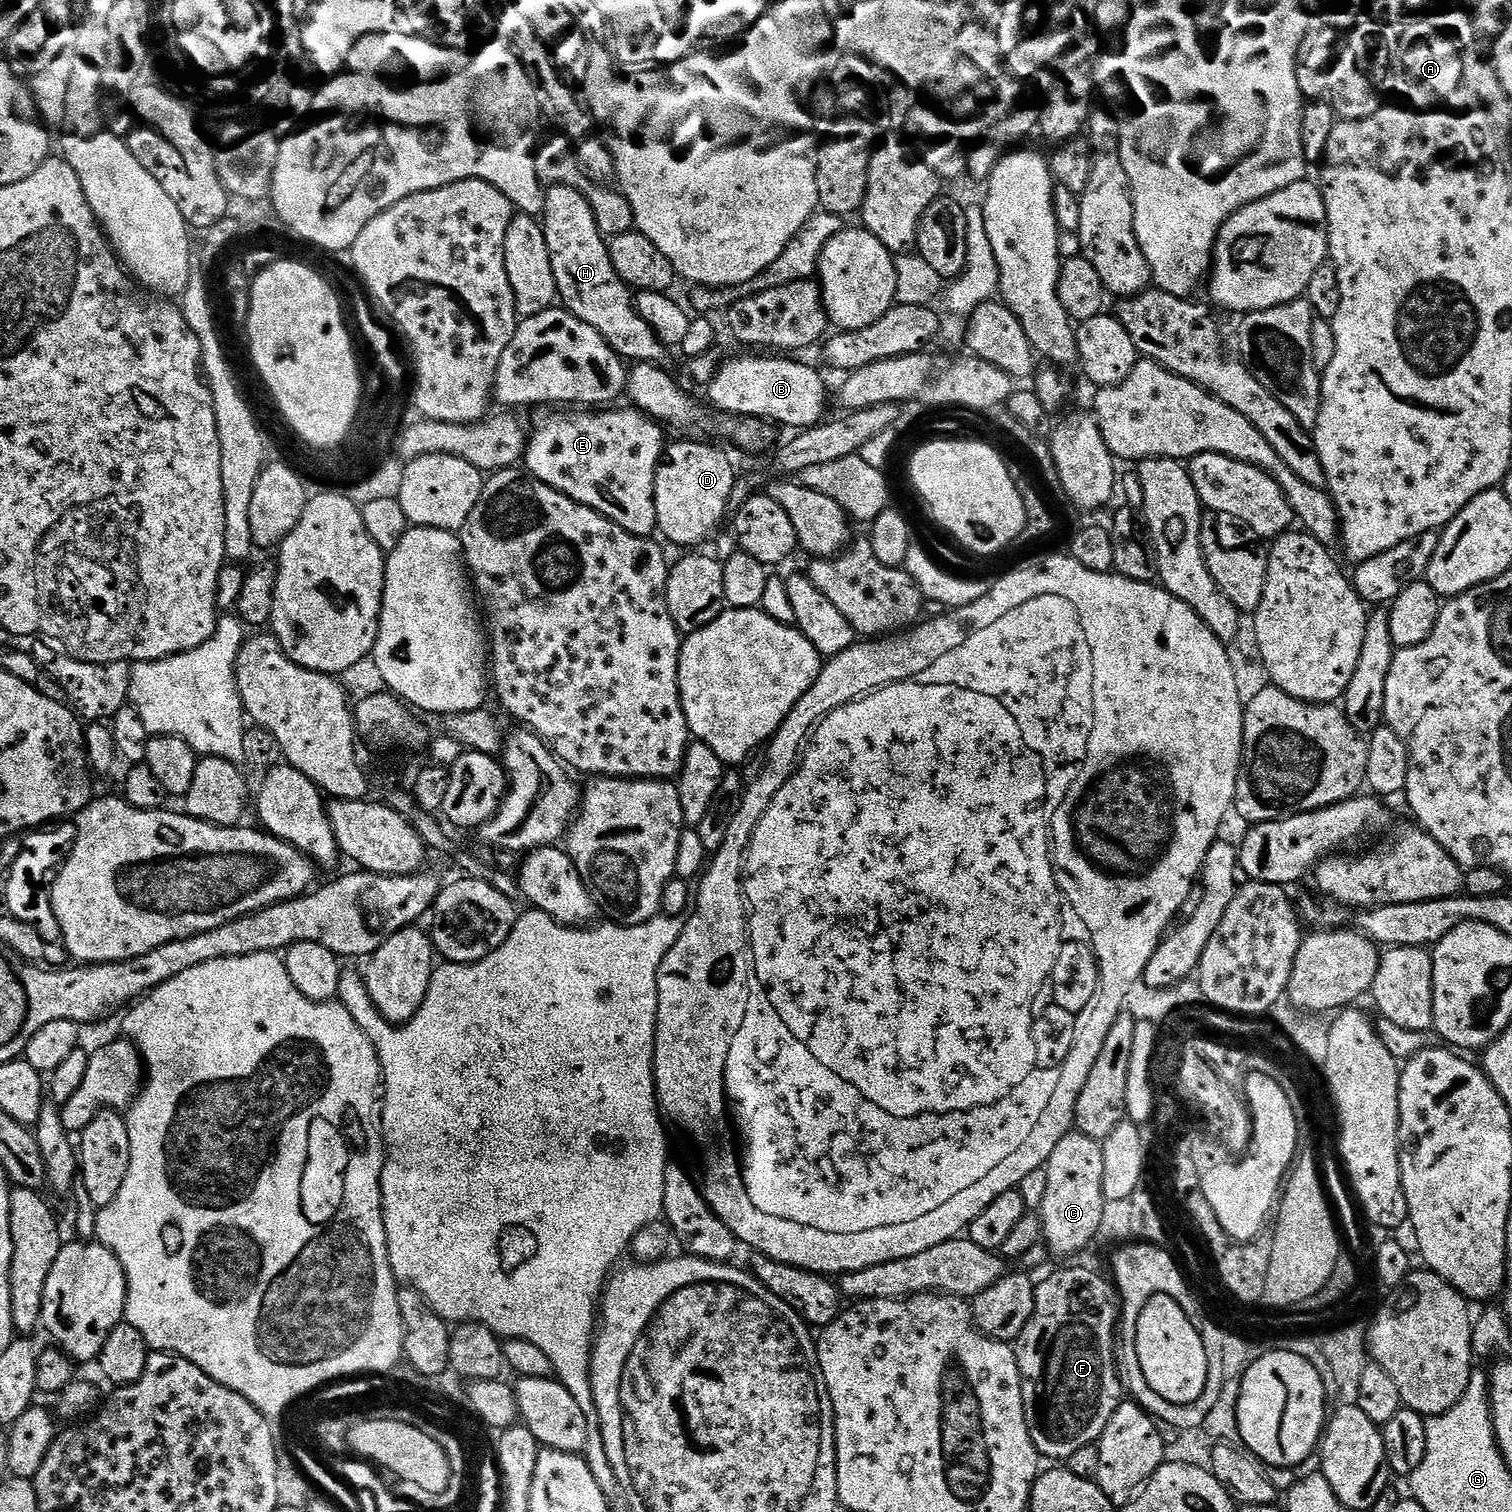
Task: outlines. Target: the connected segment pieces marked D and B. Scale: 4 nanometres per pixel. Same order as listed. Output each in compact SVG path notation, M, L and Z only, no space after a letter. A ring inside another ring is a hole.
M688 440L682 441L681 444L669 443L667 447L665 447L660 464L656 468L656 481L654 482L654 506L656 507L656 527L658 529L659 535L664 535L665 538L663 537L663 539L667 541L669 545L671 545L670 543L681 544L681 546L684 547L684 550L695 549L692 547L694 547L695 544L702 543L703 540L706 539L707 536L710 535L711 532L723 522L724 515L726 515L727 512L729 515L730 505L732 502L732 491L734 490L737 479L738 472L735 472L735 470L732 469L731 462L728 461L718 449L711 448L711 446L708 444L691 444L691 442Z
M744 354L733 360L725 359L712 381L706 386L708 400L717 408L717 413L729 416L753 416L755 420L771 422L773 425L785 424L792 430L812 428L825 419L828 408L828 388L820 381L820 376L800 358L789 358L784 354Z

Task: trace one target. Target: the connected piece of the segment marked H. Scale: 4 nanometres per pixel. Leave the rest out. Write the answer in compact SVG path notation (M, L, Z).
M551 185L544 194L542 223L559 303L602 334L603 340L625 361L663 365L667 345L661 343L654 330L638 314L633 289L624 284L618 270L614 270L614 262L610 262L608 253L608 240L600 235L590 202L570 186Z

